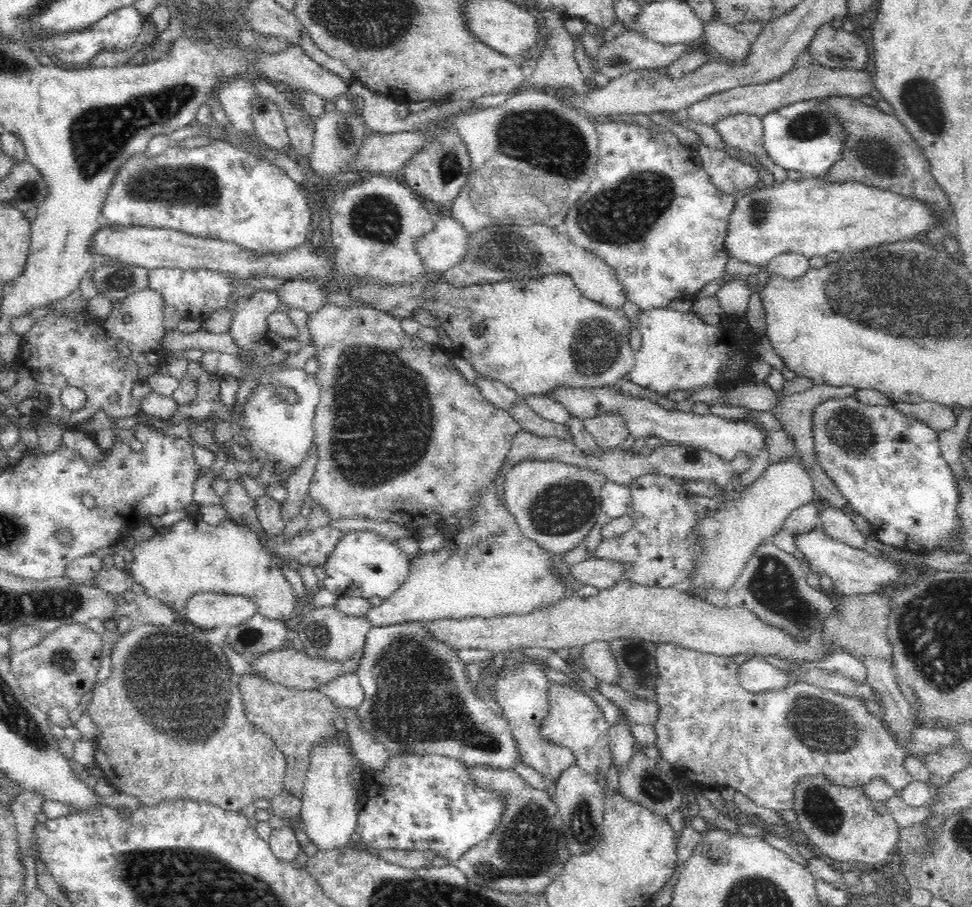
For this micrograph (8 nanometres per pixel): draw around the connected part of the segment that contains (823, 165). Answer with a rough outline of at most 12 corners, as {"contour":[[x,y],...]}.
{"contour":[[822,99],[762,117],[766,154],[822,177],[847,134]]}

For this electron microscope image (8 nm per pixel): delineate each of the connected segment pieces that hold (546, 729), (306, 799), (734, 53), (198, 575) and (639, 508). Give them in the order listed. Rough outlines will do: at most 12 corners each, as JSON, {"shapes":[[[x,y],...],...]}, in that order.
{"shapes":[[[551,681],[541,733],[596,779],[609,726],[589,695]],[[320,742],[303,782],[302,829],[318,850],[353,845],[360,760]],[[717,18],[702,44],[714,58],[744,64],[748,36]],[[194,513],[136,542],[146,596],[242,595],[285,624],[298,593],[257,532]],[[636,477],[634,528],[595,558],[642,586],[684,582],[702,552],[694,526],[720,502],[680,480]]]}

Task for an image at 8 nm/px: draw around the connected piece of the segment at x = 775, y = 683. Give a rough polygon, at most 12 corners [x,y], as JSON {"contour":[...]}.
{"contour":[[756,656],[739,666],[738,682],[753,693],[793,683],[784,669]]}

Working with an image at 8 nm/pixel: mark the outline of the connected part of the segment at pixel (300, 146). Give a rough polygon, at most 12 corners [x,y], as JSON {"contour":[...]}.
{"contour":[[264,77],[255,90],[275,102],[284,117],[291,157],[307,167],[316,118]]}

